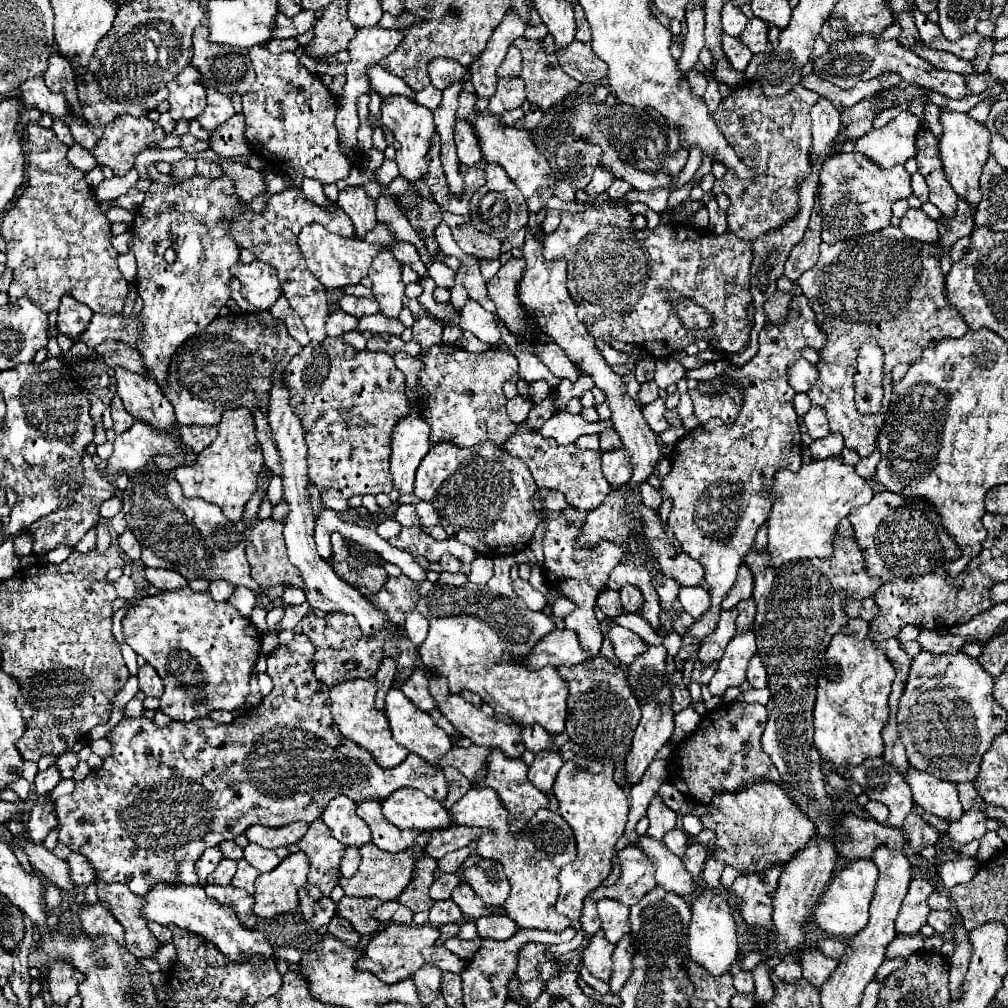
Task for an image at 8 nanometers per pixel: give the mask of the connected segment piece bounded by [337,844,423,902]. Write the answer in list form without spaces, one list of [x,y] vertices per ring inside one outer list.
[[[365,844],[365,846],[359,846],[359,854],[361,854],[361,864],[357,872],[351,878],[343,878],[339,874],[337,884],[345,890],[347,896],[377,896],[387,902],[387,900],[397,900],[399,892],[405,890],[407,882],[411,882],[415,874],[415,860],[417,856],[423,854],[423,848],[411,848],[399,854],[387,854],[379,850],[375,844]]]

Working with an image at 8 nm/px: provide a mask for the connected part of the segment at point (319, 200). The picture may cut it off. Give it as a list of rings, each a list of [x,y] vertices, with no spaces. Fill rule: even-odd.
[[[305,178],[305,180],[303,180],[301,190],[303,190],[303,194],[305,194],[311,202],[315,202],[315,204],[319,204],[319,206],[325,206],[325,202],[327,202],[327,206],[329,206],[329,204],[333,204],[333,202],[325,196],[325,192],[323,192],[323,184],[321,184],[319,180]]]

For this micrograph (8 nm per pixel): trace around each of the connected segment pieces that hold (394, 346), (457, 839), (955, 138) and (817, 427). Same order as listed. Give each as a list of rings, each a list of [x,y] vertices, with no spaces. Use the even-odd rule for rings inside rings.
[[[373,334],[369,340],[367,340],[367,348],[369,350],[381,350],[381,352],[387,352],[387,354],[397,354],[397,352],[409,352],[409,342],[403,342],[401,338],[393,336],[393,334]]]
[[[453,824],[453,826],[443,828],[443,830],[433,830],[425,850],[427,850],[429,856],[439,860],[447,852],[453,852],[453,850],[469,846],[481,834],[483,834],[483,828],[471,828],[471,826],[457,826],[457,824]]]
[[[943,110],[941,114],[941,124],[945,128],[943,138],[939,142],[941,150],[941,162],[945,176],[955,190],[955,194],[963,200],[967,200],[973,208],[981,202],[981,190],[979,190],[979,176],[981,170],[989,158],[989,134],[983,124],[973,120],[969,114],[959,114],[959,112],[947,112]]]
[[[811,408],[805,418],[803,418],[807,432],[811,434],[811,438],[825,438],[829,434],[829,426],[827,426],[827,416],[819,410],[819,408]]]

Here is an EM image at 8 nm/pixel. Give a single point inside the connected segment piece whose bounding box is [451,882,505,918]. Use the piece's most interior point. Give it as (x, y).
(468, 901)

